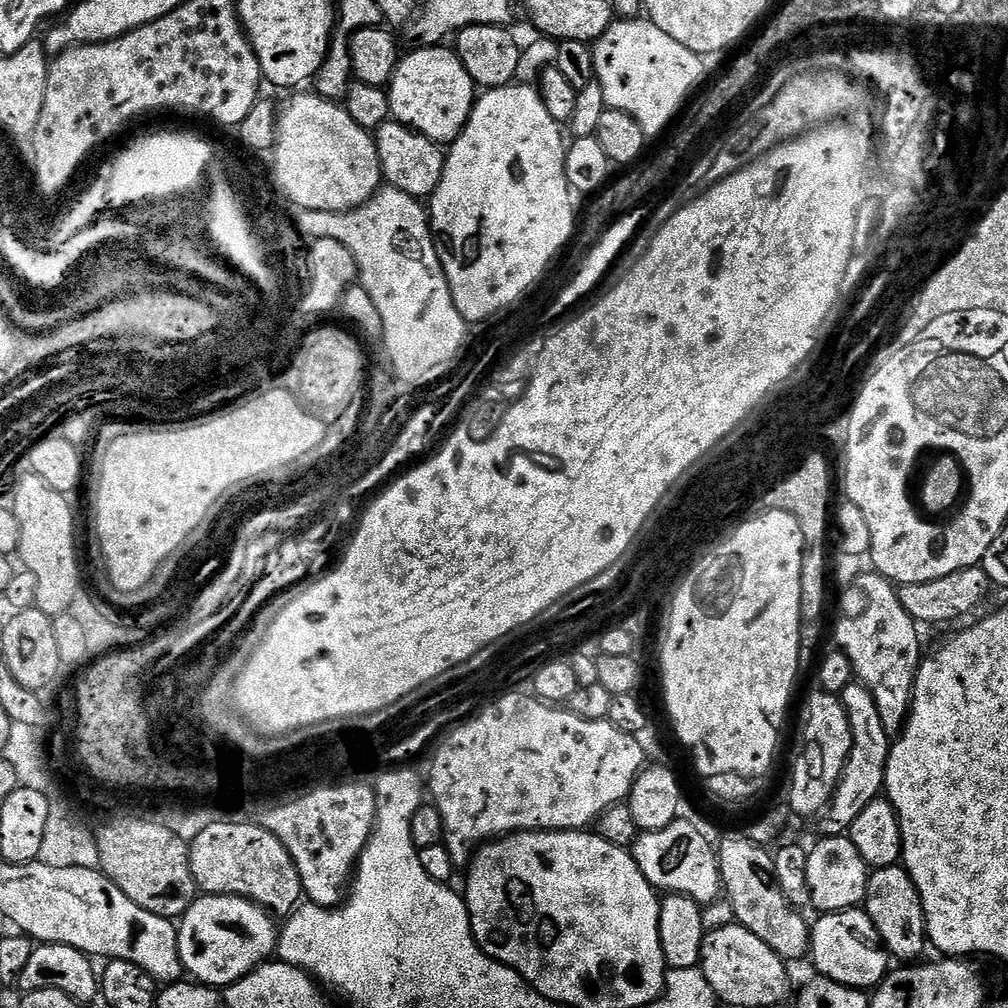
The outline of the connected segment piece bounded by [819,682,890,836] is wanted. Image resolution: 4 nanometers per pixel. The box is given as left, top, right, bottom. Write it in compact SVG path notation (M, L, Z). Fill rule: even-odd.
M859 682L847 684L844 691L839 693L839 697L840 701L844 703L846 718L850 722L852 745L848 761L842 770L840 784L836 787L832 802L826 809L828 820L819 821L819 823L821 822L821 833L824 836L838 836L847 833L854 818L858 818L858 814L862 814L862 810L866 810L866 806L870 806L870 802L877 800L884 792L884 775L890 747L890 737L880 724L878 710L874 706L874 698L863 684Z

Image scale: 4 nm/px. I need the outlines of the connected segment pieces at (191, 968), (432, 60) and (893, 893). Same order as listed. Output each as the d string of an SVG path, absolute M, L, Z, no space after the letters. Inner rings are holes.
M201 895L178 920L180 957L193 981L213 988L227 988L269 959L277 951L278 928L260 905L241 896Z
M417 47L409 52L412 53L409 56L407 53L397 64L392 83L386 88L392 107L391 119L430 138L435 144L451 145L470 118L478 86L470 78L470 74L466 74L462 62L451 47Z
M900 864L889 868L875 869L869 875L868 889L863 909L874 922L880 940L888 949L888 955L896 962L916 962L921 959L924 944L929 943L926 914L922 910L922 898L910 878L910 874Z

